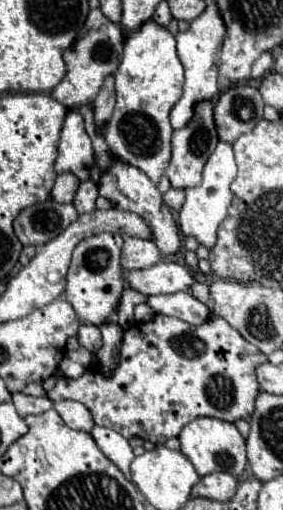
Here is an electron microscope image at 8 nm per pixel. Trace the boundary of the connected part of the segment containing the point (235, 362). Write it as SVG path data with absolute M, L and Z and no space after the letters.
M155 315L155 319L125 331L119 365L111 375L101 367L89 367L77 379L57 371L57 383L47 395L53 403L61 399L83 403L91 411L95 425L109 427L125 439L141 437L159 445L177 437L181 427L195 417L247 419L259 391L255 367L265 361L267 355L241 339L221 317L213 317L213 323L203 327L191 327L177 317Z

